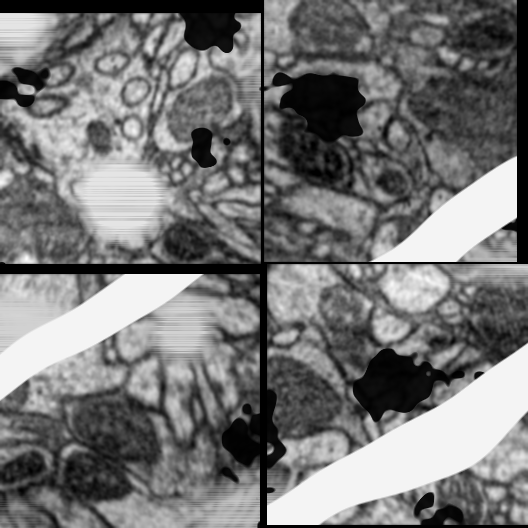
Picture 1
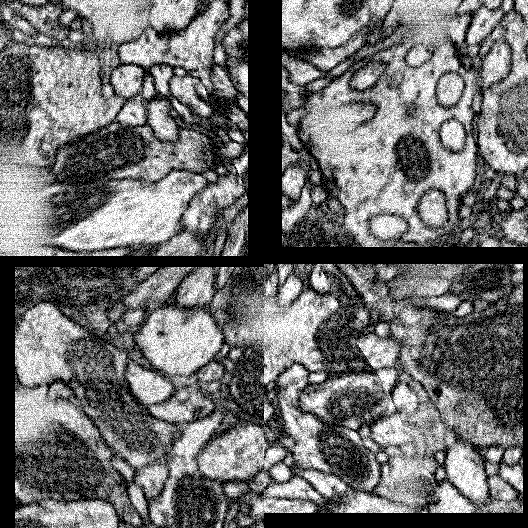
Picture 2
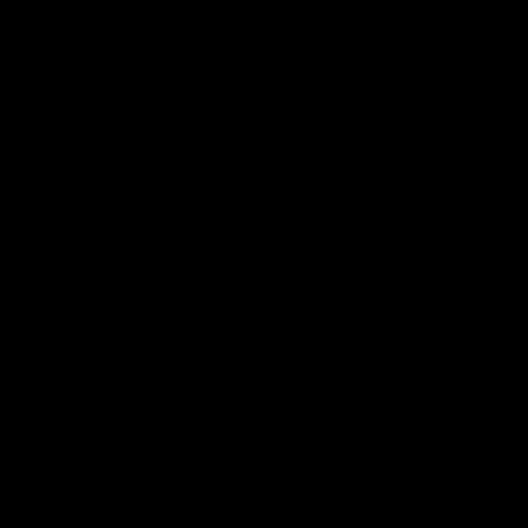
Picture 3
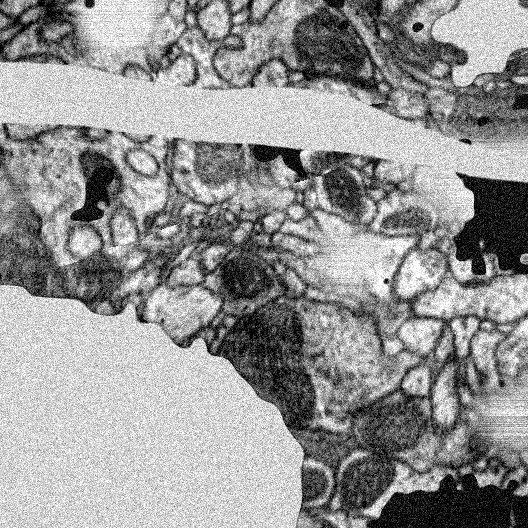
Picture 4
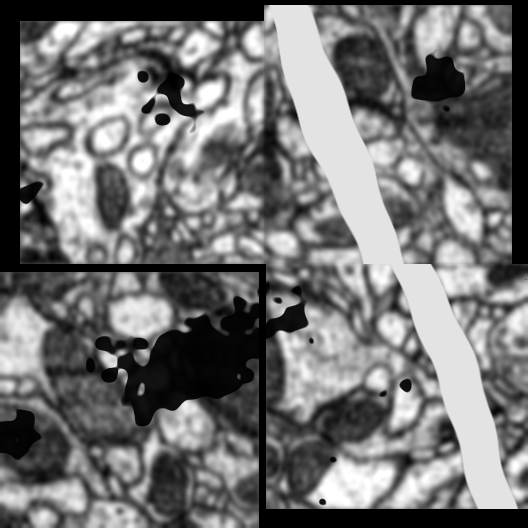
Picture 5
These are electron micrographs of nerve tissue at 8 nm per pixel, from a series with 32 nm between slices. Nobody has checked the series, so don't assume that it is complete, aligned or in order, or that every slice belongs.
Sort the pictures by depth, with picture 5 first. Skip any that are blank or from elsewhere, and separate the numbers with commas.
5, 4, 2, 1

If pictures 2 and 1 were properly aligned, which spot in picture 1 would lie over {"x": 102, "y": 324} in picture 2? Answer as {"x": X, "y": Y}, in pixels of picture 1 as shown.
{"x": 355, "y": 272}

